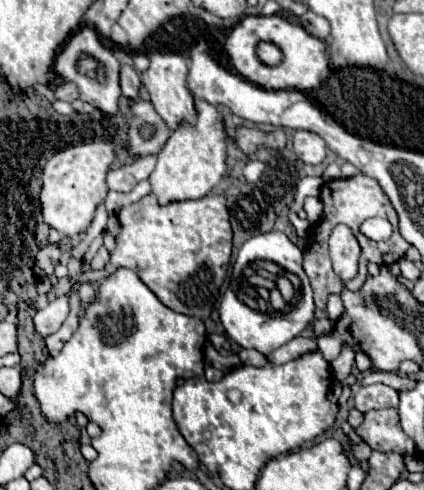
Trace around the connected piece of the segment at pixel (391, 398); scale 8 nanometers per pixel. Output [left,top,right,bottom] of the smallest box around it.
[354,385,398,413]

